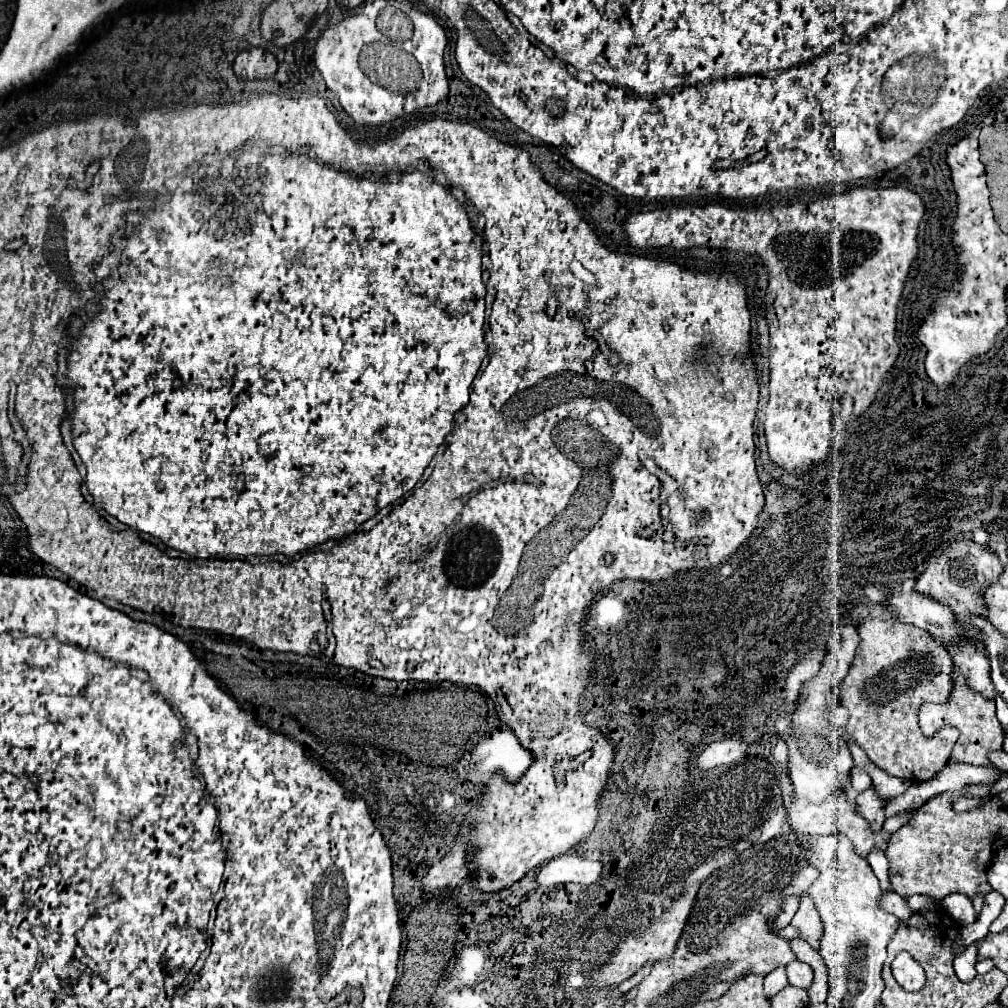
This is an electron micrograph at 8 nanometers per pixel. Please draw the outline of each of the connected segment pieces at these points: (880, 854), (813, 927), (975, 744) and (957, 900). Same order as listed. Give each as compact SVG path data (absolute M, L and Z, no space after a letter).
M875 846L875 848L869 850L867 860L869 860L869 864L871 864L872 870L878 878L881 888L883 888L883 890L889 890L889 863L885 852Z
M807 894L801 896L799 910L793 916L791 924L795 928L799 928L803 940L807 940L813 948L819 948L819 938L821 938L821 932L823 932L823 924L819 920L819 914L817 914L817 908L815 908L815 902L813 902L811 896L807 896Z
M953 666L953 674L951 674L951 694L947 698L947 702L941 704L923 704L919 710L919 726L923 730L923 734L927 738L931 738L933 734L937 734L943 726L955 726L961 736L955 742L955 748L949 756L949 762L961 762L961 764L973 764L973 766L993 766L993 762L989 760L989 752L993 750L1001 750L1003 746L1003 728L999 726L999 720L995 716L995 700L993 698L985 698L979 692L975 692L967 678L959 672L957 666Z
M950 894L942 902L942 908L949 918L959 922L961 926L973 923L978 916L973 911L973 904L969 903L969 898L963 894Z

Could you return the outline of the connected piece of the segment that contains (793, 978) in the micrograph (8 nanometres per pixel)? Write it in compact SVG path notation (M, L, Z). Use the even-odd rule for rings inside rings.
M795 960L787 966L787 978L793 986L809 990L811 984L813 984L813 968L809 964L803 964L803 962Z

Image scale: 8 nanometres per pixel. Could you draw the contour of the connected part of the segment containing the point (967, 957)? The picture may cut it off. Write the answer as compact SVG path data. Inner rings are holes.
M973 942L971 946L967 946L963 954L955 958L953 966L955 966L955 974L959 976L959 980L971 982L977 976L977 970L975 970L977 958L979 958L979 942Z

